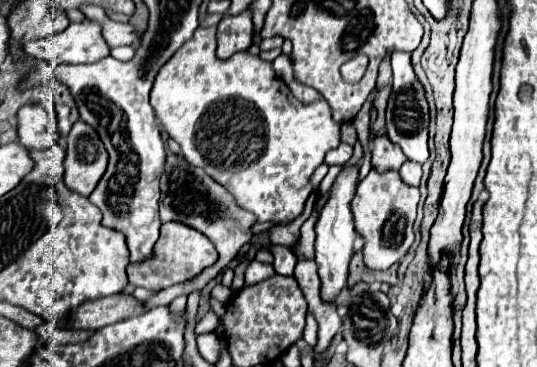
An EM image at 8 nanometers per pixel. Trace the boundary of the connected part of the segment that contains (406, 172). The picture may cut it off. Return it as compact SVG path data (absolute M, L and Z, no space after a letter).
M406 161L402 167L400 167L400 177L406 185L414 185L418 187L420 183L420 177L422 177L422 165L414 163L414 161Z

